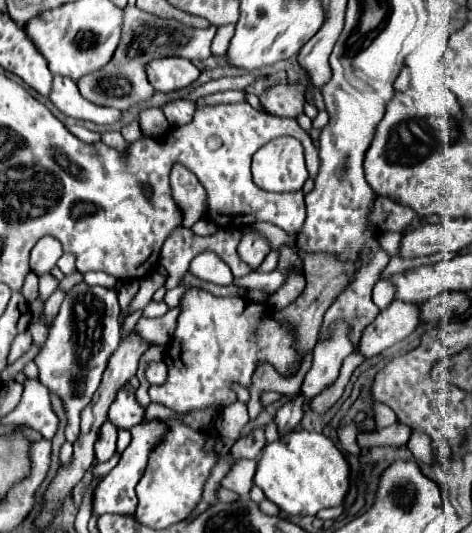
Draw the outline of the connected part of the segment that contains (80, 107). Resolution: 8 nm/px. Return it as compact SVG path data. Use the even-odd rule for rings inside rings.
M62 75L54 77L50 101L54 103L54 107L58 107L58 111L62 111L64 115L68 115L72 119L78 119L78 121L112 125L112 123L120 121L120 117L122 117L122 113L116 111L116 109L98 107L98 105L86 101L78 93L76 83L70 77L62 77Z

